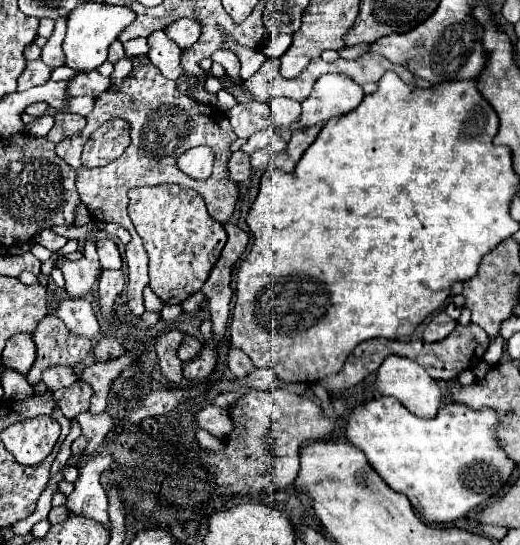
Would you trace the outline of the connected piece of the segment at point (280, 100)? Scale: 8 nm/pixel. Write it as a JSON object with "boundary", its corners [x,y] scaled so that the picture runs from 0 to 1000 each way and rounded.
{"boundary":[[[519,178],[515,182],[519,200],[523,200],[523,222],[527,233],[558,233],[569,226],[577,211],[577,189],[554,178]]]}

